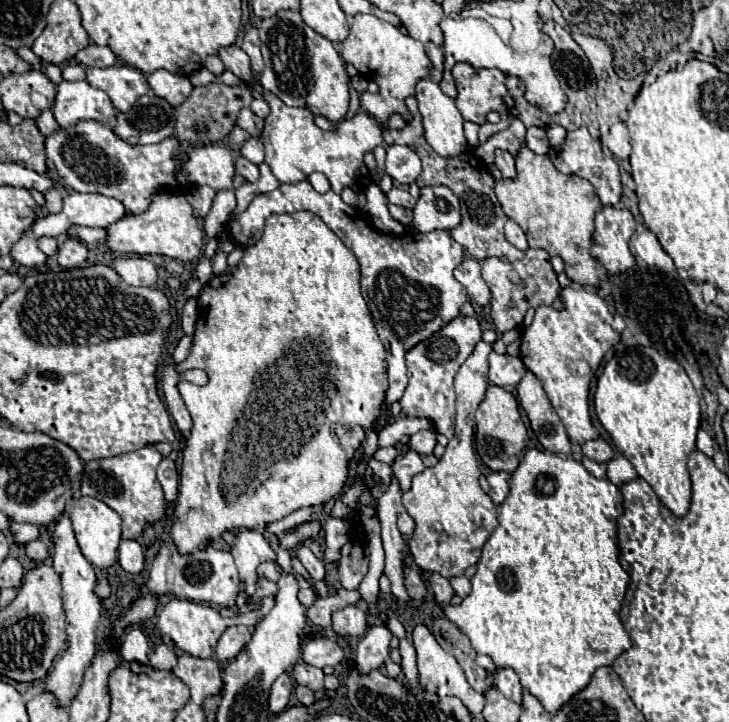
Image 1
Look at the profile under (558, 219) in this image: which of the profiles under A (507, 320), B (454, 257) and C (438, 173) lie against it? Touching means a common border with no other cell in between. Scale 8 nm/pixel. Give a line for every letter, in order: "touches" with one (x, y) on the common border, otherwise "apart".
A: touches (541, 249)
B: apart
C: touches (499, 202)

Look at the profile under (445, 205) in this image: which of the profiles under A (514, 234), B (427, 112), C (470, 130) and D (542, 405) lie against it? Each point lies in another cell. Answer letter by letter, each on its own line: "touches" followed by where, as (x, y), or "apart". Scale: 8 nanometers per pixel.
A: apart
B: apart
C: apart
D: apart

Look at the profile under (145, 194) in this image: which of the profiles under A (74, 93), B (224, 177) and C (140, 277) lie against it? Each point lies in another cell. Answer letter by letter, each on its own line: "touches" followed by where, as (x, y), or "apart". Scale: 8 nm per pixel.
A: touches (85, 120)
B: touches (177, 178)
C: apart

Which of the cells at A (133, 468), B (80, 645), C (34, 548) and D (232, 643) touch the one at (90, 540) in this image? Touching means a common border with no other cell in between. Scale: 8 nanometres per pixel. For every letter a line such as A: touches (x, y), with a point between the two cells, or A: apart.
A: touches (109, 507)
B: touches (79, 545)
C: apart
D: apart

